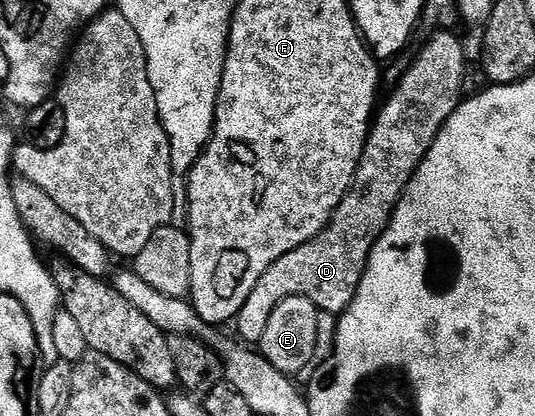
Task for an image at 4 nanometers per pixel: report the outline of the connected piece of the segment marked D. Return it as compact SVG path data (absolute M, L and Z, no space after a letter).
M437 31L417 53L417 58L402 72L397 90L389 102L380 106L349 194L329 220L329 226L315 239L283 255L255 283L247 303L237 312L236 336L245 343L260 342L267 321L276 305L289 296L305 296L320 311L340 315L355 299L355 291L365 274L373 244L389 226L399 199L405 193L419 163L439 135L450 115L463 100L461 84L465 81L465 49L453 31Z

